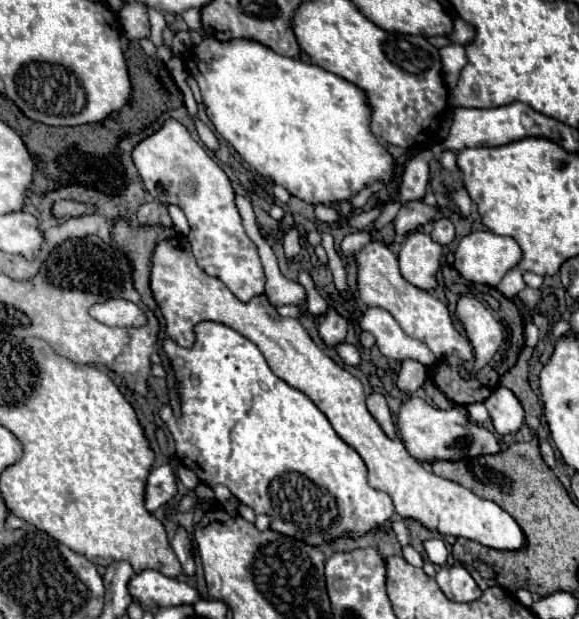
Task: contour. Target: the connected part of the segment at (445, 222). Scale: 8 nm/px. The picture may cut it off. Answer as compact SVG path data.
M439 219L433 223L433 233L431 239L435 239L441 245L449 245L455 239L455 227L449 219Z

